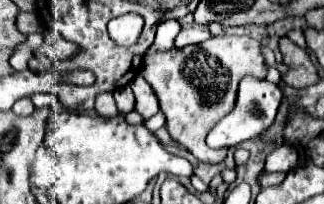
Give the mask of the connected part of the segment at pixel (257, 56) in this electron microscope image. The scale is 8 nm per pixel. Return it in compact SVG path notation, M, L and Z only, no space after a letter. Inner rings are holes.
M221 35L211 41L195 43L185 49L157 53L143 59L139 75L155 89L161 111L167 117L167 131L173 141L183 145L203 163L221 163L227 157L229 147L211 149L205 143L207 131L235 105L235 93L239 81L247 75L255 79L267 77L267 63L261 53L261 43L251 37ZM189 61L189 67L185 67Z

